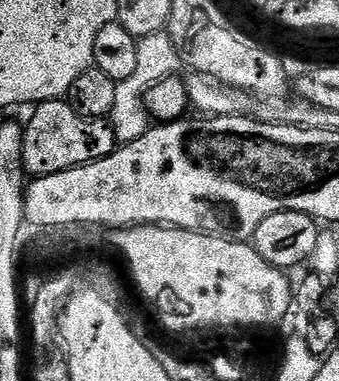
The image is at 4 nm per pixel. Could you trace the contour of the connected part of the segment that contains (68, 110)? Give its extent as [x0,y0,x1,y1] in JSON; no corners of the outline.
[22,101,116,175]

